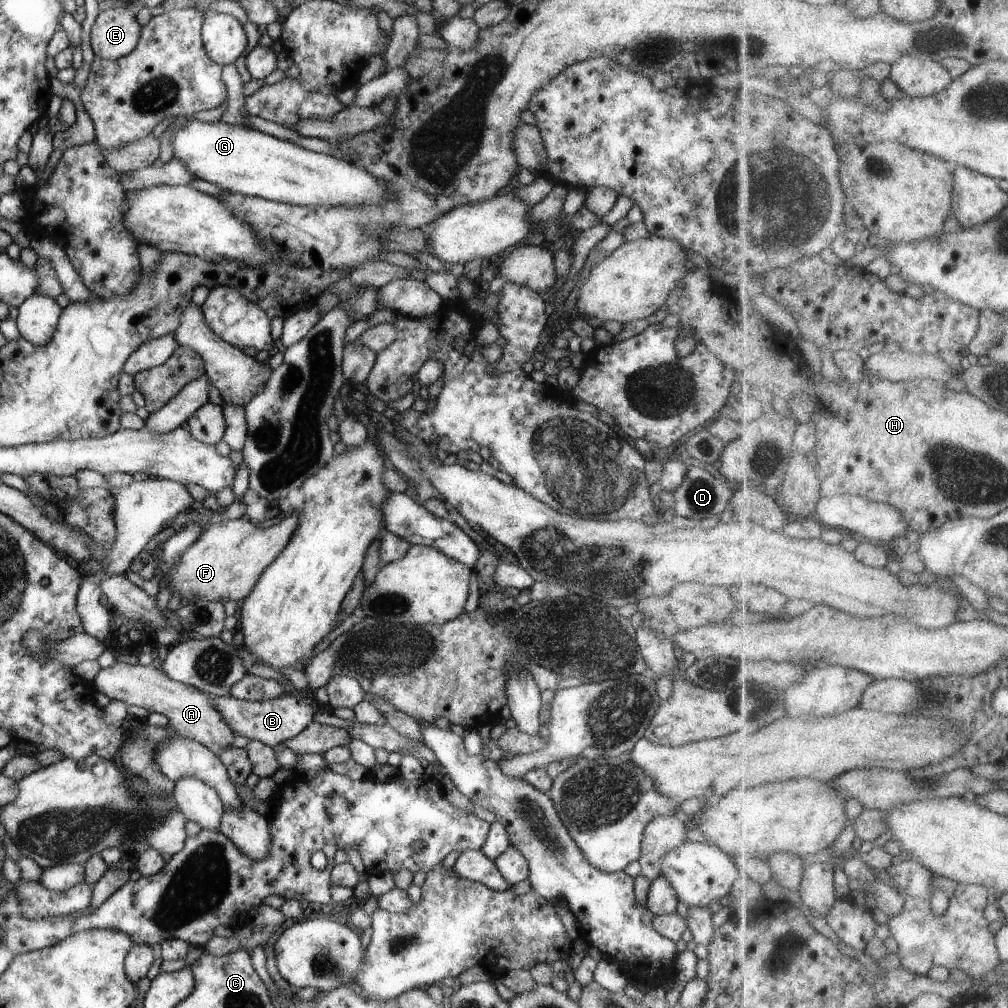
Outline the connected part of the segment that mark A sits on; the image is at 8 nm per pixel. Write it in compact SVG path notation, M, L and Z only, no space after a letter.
M115 662L112 667L101 668L93 684L95 689L110 698L112 703L122 701L127 705L145 708L149 713L166 716L177 734L206 746L213 754L218 755L223 749L233 746L232 740L235 735L213 708L212 696L171 680L160 669L158 662L149 666Z

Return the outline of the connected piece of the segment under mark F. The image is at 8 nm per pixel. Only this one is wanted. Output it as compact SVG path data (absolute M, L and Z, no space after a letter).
M295 513L266 524L254 525L246 516L239 520L211 523L170 572L173 594L177 593L184 601L205 599L222 604L229 600L242 602L254 589L264 570L288 545L298 526L299 516Z

